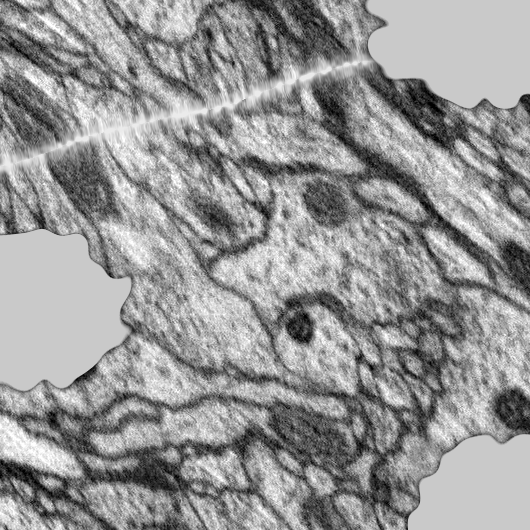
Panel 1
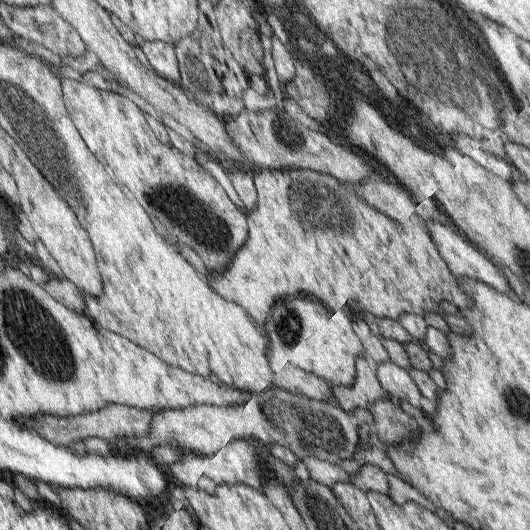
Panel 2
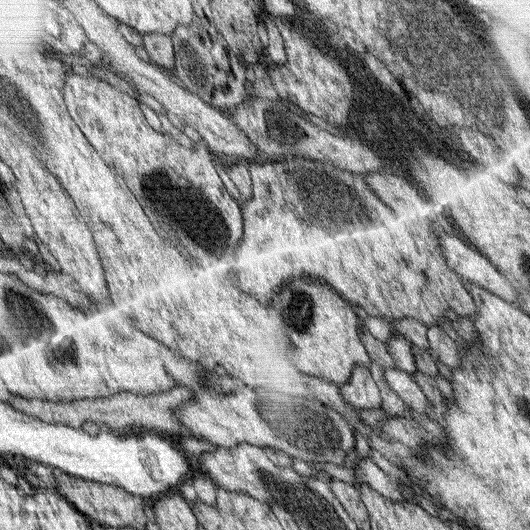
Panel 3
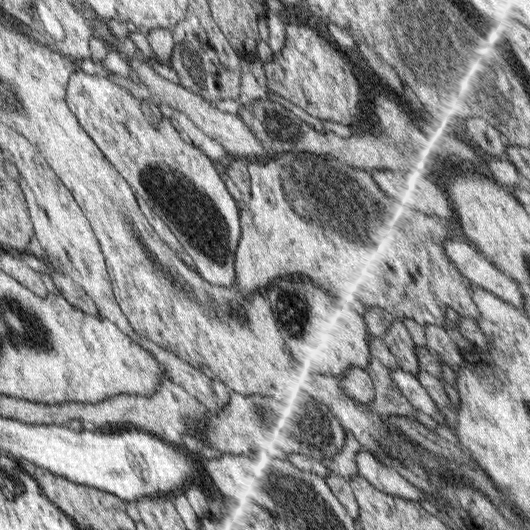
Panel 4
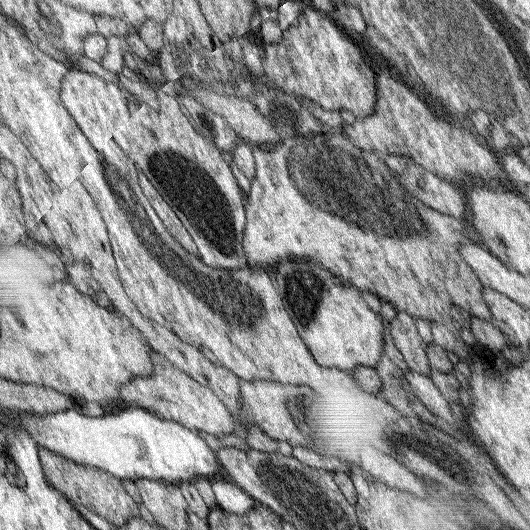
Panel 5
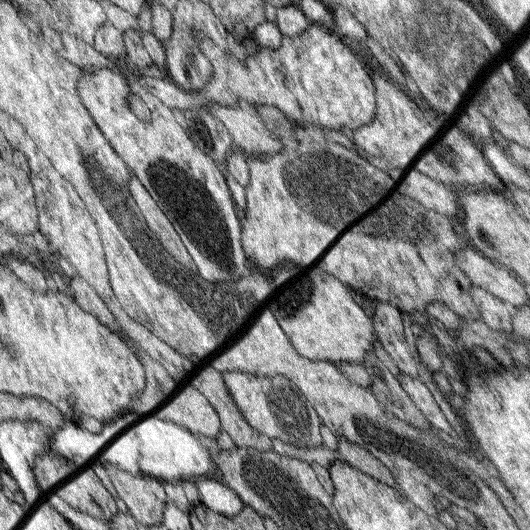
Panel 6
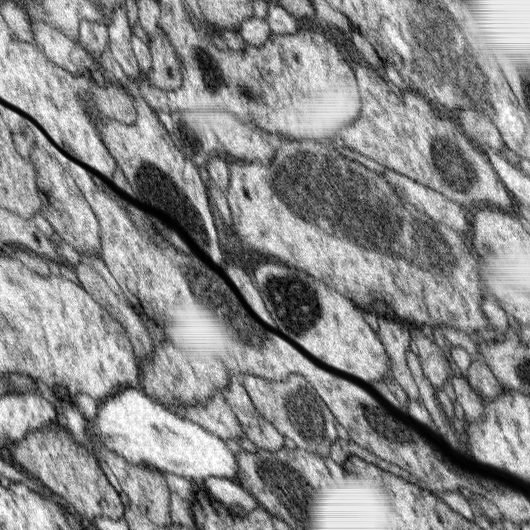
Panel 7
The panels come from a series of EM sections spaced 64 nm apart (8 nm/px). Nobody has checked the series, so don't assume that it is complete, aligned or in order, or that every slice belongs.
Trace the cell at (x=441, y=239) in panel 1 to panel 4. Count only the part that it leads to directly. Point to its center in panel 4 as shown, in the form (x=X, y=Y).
(x=466, y=258)

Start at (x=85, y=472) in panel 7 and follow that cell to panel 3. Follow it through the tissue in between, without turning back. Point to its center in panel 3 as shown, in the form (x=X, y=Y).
(x=108, y=504)

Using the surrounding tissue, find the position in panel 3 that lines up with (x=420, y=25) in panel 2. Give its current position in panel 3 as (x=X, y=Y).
(x=421, y=21)

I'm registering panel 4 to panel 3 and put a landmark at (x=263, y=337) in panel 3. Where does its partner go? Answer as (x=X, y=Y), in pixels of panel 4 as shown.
(x=256, y=343)

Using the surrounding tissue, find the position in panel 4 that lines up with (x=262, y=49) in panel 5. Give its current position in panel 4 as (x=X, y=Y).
(x=252, y=60)

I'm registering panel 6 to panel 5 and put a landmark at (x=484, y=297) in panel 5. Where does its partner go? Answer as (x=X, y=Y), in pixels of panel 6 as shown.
(x=466, y=294)

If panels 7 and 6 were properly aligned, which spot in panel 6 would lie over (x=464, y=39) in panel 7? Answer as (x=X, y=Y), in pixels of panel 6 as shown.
(x=482, y=52)

